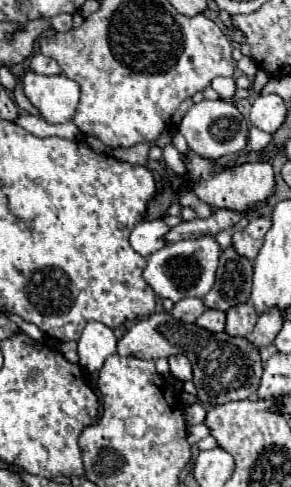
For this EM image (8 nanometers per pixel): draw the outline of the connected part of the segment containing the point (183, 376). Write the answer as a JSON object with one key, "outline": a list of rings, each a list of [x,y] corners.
{"outline":[[[171,356],[169,358],[169,366],[171,366],[171,374],[177,378],[177,380],[191,380],[191,362],[185,358],[185,356]]]}

